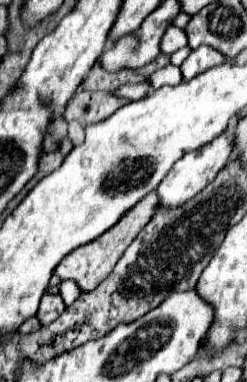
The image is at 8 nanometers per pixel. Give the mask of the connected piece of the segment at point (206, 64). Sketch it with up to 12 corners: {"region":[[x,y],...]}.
{"region":[[210,46],[192,50],[180,66],[182,78],[220,66],[226,58]]}

